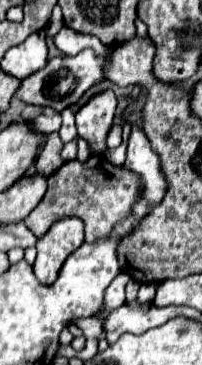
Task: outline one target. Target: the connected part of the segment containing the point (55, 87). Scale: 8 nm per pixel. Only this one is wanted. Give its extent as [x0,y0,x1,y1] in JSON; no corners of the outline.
[16,50,110,112]

